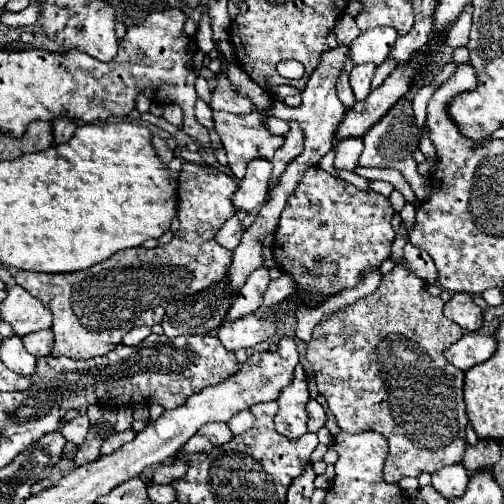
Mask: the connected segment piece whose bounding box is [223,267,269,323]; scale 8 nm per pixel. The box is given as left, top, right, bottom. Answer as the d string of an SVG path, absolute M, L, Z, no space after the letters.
M261 267L257 271L253 271L247 279L247 283L241 287L241 291L237 293L237 299L231 305L231 311L225 315L223 323L231 323L231 319L239 319L243 315L249 315L251 311L255 311L261 305L261 297L267 289L269 283L269 271L267 267Z

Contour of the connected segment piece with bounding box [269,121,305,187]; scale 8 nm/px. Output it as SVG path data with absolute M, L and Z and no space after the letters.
M289 121L289 133L285 133L283 139L285 139L283 147L279 147L275 151L275 155L273 155L273 179L269 183L271 187L281 177L281 173L287 167L287 163L293 161L295 157L299 157L301 151L303 151L303 147L305 147L303 145L305 143L305 135L303 135L303 129L301 129L301 125L297 121Z

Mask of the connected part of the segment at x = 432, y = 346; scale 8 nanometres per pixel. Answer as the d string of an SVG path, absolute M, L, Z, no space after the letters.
M395 267L391 273L383 275L383 279L381 279L381 283L379 283L375 293L371 293L369 297L363 297L357 303L353 303L353 305L337 311L335 315L323 319L313 329L313 337L311 337L309 345L307 345L307 361L313 367L319 393L325 395L325 399L329 403L329 409L335 415L341 431L359 433L359 431L371 429L371 431L379 431L379 433L383 433L387 437L387 441L389 441L389 455L387 455L387 461L385 461L385 467L383 467L383 479L387 483L399 483L403 477L419 477L421 473L433 473L433 471L439 471L445 465L453 465L453 463L461 463L463 461L463 451L465 451L465 443L467 443L465 441L467 413L465 413L465 403L463 403L463 377L465 377L465 373L461 369L457 369L455 365L451 365L443 357L445 347L453 345L457 339L463 337L463 329L443 315L443 305L445 303L439 297L429 295L427 285L419 277L415 277L411 271L407 271L403 267Z

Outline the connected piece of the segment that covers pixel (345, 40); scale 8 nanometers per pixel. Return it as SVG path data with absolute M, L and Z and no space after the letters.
M344 13L335 23L335 33L337 33L337 43L349 45L361 31L357 29L354 18Z

